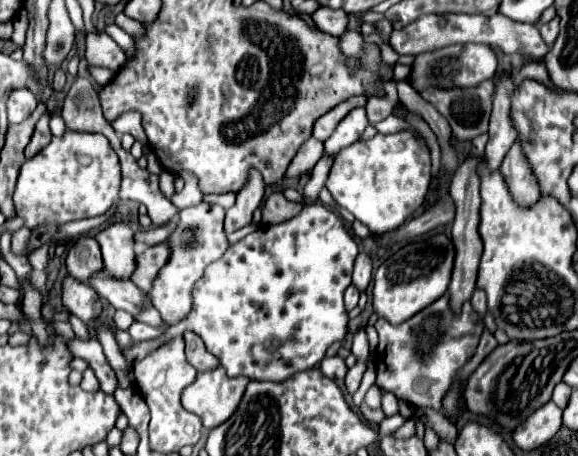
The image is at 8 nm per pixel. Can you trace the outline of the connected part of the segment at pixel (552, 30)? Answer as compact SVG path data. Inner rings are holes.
M553 18L549 24L537 24L537 26L539 26L539 32L541 32L545 44L549 44L549 48L551 48L551 44L555 42L555 38L559 34L559 18Z

